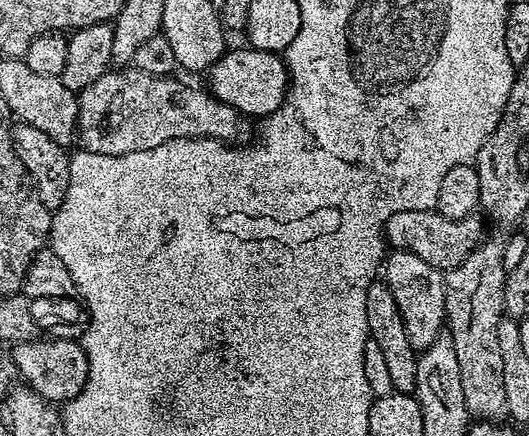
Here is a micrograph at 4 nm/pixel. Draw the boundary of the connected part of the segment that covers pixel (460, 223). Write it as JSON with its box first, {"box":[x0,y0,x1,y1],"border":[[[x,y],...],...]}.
{"box":[384,210,483,270],"border":[[[400,210],[386,220],[384,239],[391,249],[399,252],[411,252],[416,258],[424,258],[428,266],[439,270],[449,270],[460,266],[464,258],[483,239],[482,224],[477,215],[459,220],[444,218],[437,210]]]}

